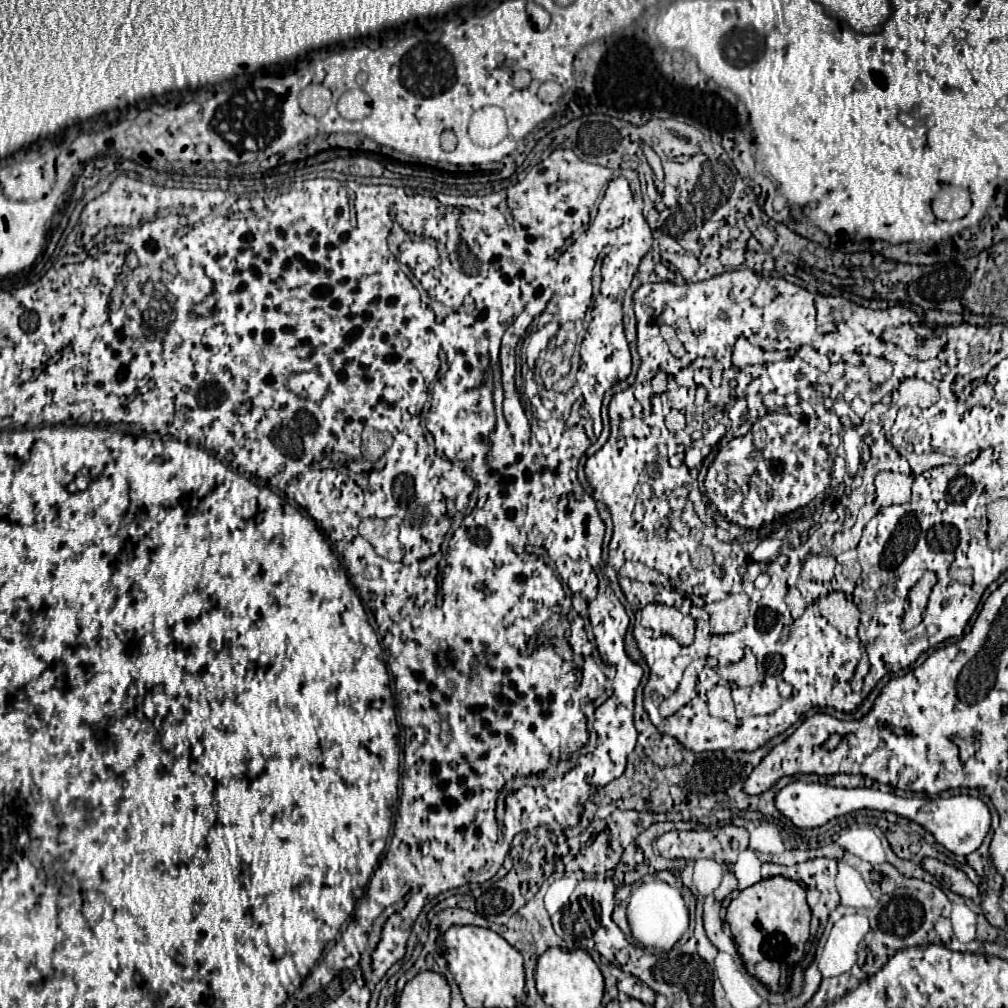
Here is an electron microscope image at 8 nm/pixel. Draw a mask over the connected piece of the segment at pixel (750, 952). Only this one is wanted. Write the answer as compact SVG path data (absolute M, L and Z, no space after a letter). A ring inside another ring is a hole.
M770 877L740 891L726 909L726 923L734 933L748 973L760 979L770 991L782 991L788 971L804 955L804 945L810 939L810 917L806 889L786 877Z

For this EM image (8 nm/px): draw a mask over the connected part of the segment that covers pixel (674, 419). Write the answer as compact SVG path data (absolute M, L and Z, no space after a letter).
M673 409L666 416L666 427L671 432L678 432L686 427L686 419L684 414L679 414L679 411Z

